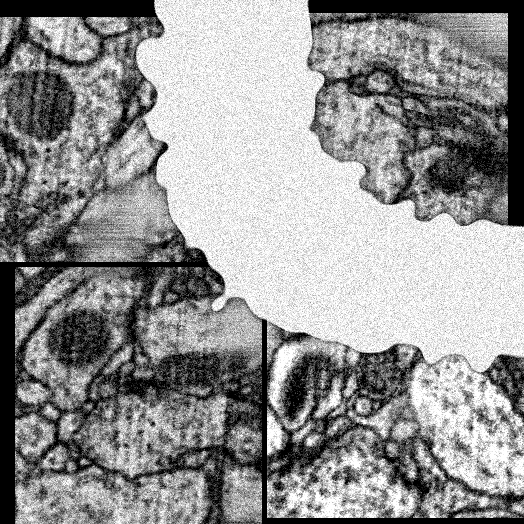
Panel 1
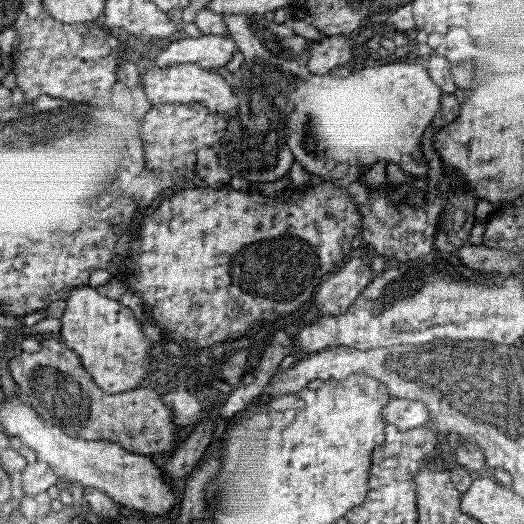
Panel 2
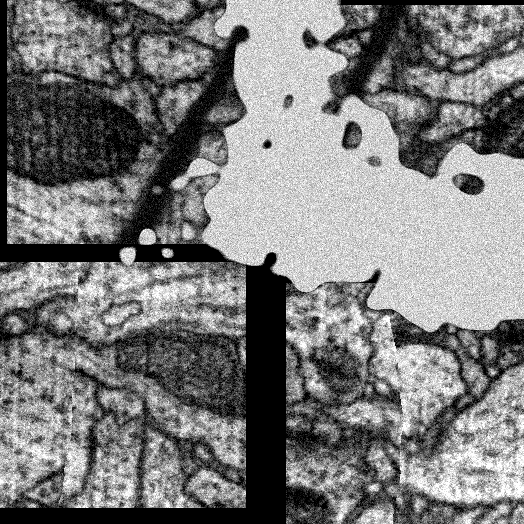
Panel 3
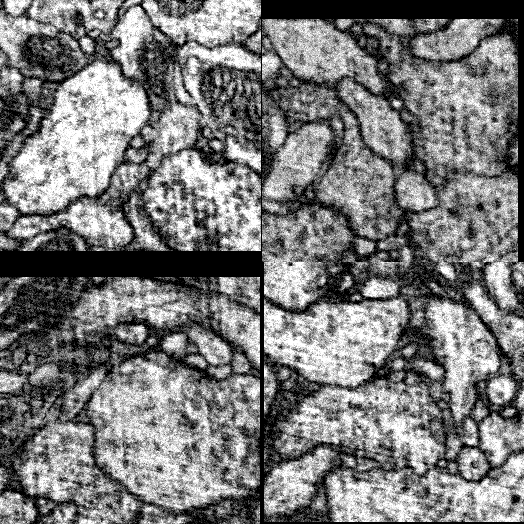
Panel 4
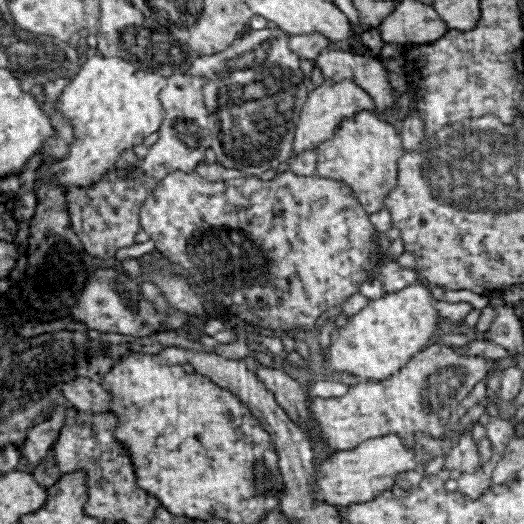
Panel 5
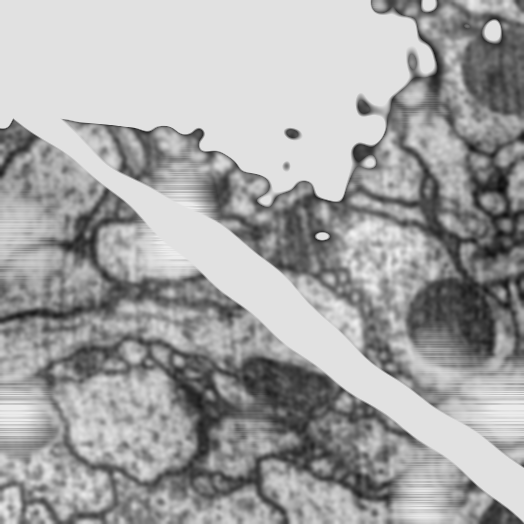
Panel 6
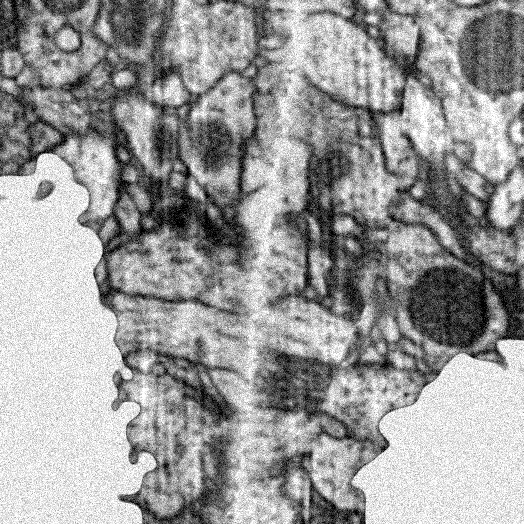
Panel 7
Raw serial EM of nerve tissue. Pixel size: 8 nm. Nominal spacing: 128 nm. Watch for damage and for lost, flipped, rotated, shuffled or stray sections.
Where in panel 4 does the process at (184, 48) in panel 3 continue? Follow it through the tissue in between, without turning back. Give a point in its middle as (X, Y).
(297, 164)

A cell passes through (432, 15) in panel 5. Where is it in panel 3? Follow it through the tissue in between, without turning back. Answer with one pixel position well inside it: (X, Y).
(172, 4)

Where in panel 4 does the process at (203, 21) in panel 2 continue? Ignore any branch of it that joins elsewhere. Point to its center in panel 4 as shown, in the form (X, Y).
(267, 66)

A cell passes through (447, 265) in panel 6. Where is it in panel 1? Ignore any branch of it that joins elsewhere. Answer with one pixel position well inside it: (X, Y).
(79, 333)

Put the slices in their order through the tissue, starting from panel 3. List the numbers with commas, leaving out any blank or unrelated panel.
3, 2, 5, 4, 1, 7, 6

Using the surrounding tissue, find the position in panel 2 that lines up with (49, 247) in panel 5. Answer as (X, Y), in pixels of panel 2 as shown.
(459, 258)

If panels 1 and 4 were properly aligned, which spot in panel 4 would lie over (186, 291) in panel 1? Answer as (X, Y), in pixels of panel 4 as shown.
(338, 290)

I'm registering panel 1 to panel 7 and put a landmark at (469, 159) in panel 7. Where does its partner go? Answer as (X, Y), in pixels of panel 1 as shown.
(71, 213)

